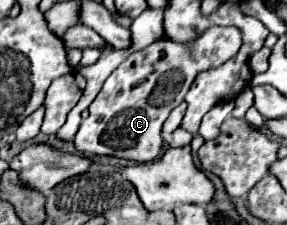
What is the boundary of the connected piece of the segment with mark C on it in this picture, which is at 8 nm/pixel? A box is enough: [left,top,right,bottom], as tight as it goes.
[74,26,242,162]

